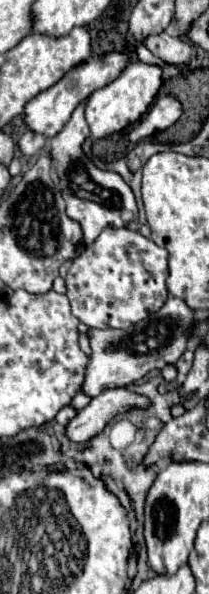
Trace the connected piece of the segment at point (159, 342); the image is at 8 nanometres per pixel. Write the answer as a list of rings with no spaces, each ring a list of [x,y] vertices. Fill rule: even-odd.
[[[169,297],[157,313],[131,325],[129,329],[89,329],[91,355],[81,391],[89,397],[97,397],[103,389],[125,387],[145,377],[151,369],[163,369],[165,365],[175,363],[187,347],[189,335],[185,329],[191,327],[193,321],[193,309],[177,297]]]

